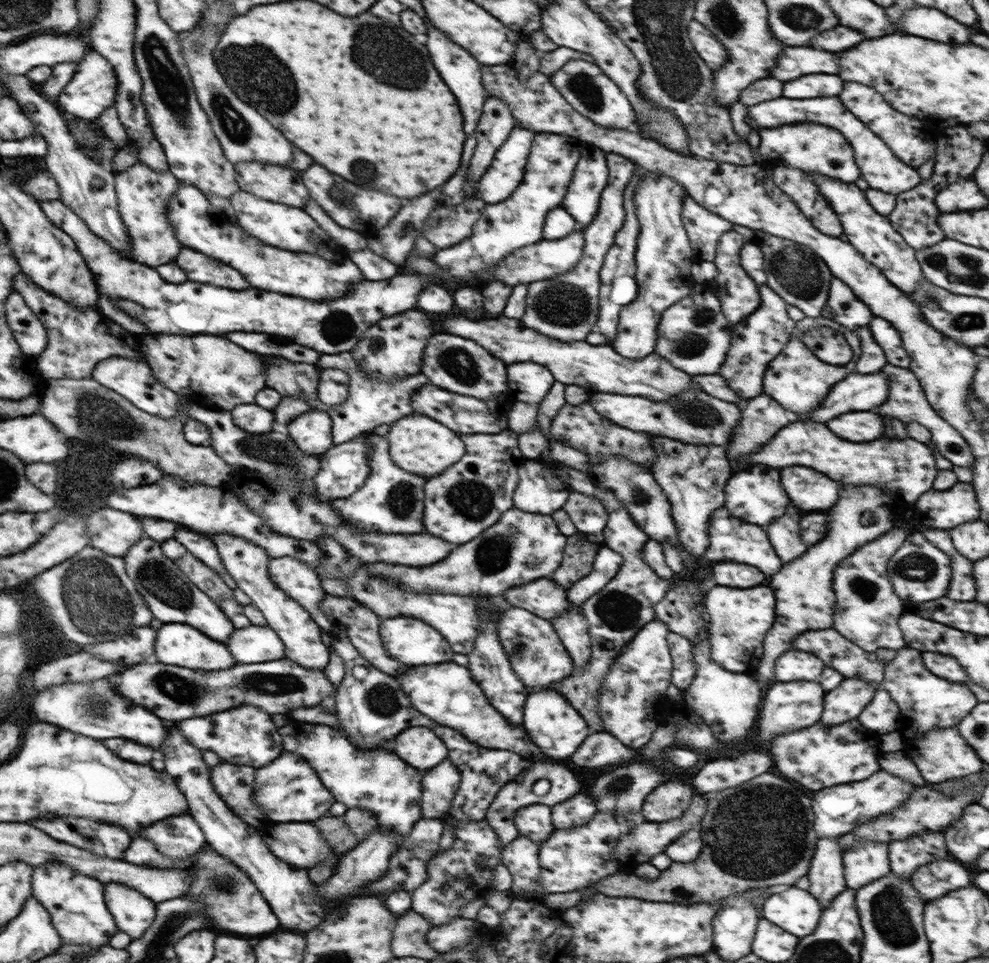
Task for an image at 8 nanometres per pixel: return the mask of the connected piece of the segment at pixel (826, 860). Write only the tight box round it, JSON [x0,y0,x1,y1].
[809,837,846,910]

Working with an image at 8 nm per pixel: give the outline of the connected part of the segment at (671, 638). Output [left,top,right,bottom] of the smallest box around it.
[666,632,696,691]

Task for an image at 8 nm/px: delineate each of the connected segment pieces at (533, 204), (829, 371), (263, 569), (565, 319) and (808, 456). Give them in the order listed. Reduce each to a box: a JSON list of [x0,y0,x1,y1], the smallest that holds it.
[[434,133,580,280],[763,316,861,420],[212,533,330,670],[522,152,636,342],[748,422,938,504]]

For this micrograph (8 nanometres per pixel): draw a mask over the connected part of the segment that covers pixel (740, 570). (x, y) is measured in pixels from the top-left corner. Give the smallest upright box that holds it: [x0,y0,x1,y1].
[712,562,766,588]

